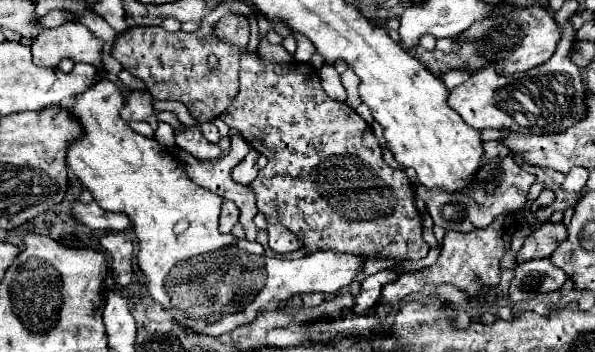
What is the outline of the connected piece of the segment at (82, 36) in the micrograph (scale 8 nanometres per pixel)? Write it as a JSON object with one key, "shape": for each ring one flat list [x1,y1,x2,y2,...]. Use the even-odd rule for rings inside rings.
{"shape":[[72,22,58,28,42,30,40,36,32,42,32,56,36,66,48,68,56,68,64,58,100,66,102,46,104,42,96,38,84,24]]}

